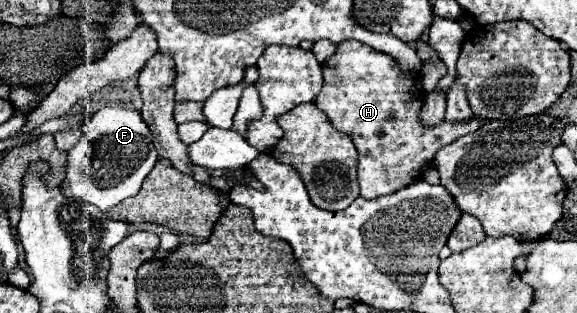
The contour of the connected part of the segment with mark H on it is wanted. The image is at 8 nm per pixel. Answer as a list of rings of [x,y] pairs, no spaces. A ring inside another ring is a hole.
[[[358,40],[336,44],[336,52],[322,64],[322,70],[324,86],[314,102],[338,132],[352,138],[360,154],[360,196],[366,200],[392,194],[416,182],[424,164],[432,162],[442,146],[478,130],[482,124],[478,118],[472,118],[462,124],[450,124],[444,120],[438,126],[424,128],[418,120],[422,106],[420,80],[404,76],[388,54],[376,52]]]

